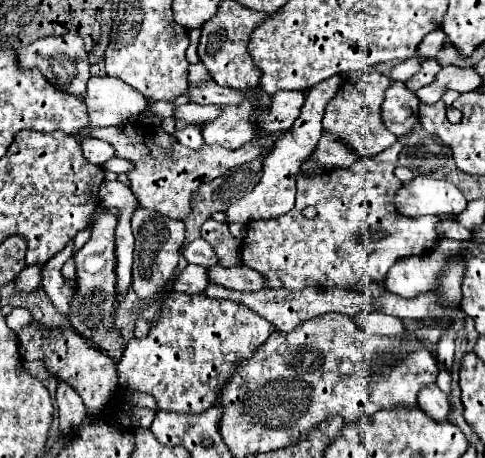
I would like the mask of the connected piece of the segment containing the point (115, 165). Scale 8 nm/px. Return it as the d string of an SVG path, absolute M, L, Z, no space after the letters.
M112 158L104 164L104 168L112 170L112 172L120 172L120 174L130 174L134 168L134 162L126 160L126 158Z

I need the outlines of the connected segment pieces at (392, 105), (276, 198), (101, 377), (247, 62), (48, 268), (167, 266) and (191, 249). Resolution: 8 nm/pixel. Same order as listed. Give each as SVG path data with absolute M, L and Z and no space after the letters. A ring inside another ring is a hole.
M394 82L390 92L386 92L386 102L382 104L382 120L386 128L398 138L410 134L418 124L418 96L404 84Z
M332 76L328 80L322 80L318 86L314 86L310 90L298 120L292 124L292 128L286 130L286 134L278 136L278 140L274 142L274 148L264 158L262 180L254 186L254 190L250 194L240 198L236 204L232 204L226 210L228 222L248 224L252 220L276 218L276 216L282 216L282 214L290 212L290 208L294 206L294 196L296 196L296 176L300 174L300 166L312 156L312 152L316 150L316 146L318 146L318 142L322 138L322 116L324 116L326 104L336 96L340 84L342 84L342 78Z
M26 326L18 334L20 354L26 362L42 360L46 362L46 368L52 372L54 378L60 378L76 388L80 398L86 404L88 414L100 414L110 396L118 390L118 378L116 378L116 364L102 354L100 350L88 346L84 338L74 334L72 330L52 328L52 330L38 330L36 326ZM64 332L64 334L62 334Z
M222 2L222 6L218 8L218 14L202 26L198 56L200 56L200 62L210 70L216 84L238 88L238 90L250 90L260 84L262 70L256 66L252 56L248 54L248 42L250 42L250 34L260 26L260 22L266 22L270 16L272 14L250 10L238 2Z
M66 244L62 252L58 252L54 258L50 258L44 266L44 280L42 288L50 296L52 304L58 308L58 312L70 316L70 302L76 294L76 280L66 280L62 276L62 264L72 256L72 244Z
M136 208L132 216L132 234L136 240L134 248L134 268L132 268L132 288L138 298L150 300L164 290L164 286L174 280L174 272L178 266L178 248L184 244L184 222L164 218L162 214L146 208Z
M196 238L194 242L190 242L184 250L184 258L190 264L202 264L202 266L214 266L218 264L218 258L212 250L212 246L204 240L204 238Z

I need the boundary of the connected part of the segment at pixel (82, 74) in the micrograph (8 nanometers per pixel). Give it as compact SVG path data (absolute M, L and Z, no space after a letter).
M66 34L66 36L58 36L58 38L40 38L34 44L26 46L20 50L18 54L18 66L22 70L40 70L46 80L60 92L64 94L72 94L76 98L84 98L86 96L86 82L90 78L90 64L88 64L88 54L84 50L84 42L80 36L74 34Z

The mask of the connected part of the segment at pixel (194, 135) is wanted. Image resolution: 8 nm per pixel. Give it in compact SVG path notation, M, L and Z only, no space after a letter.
M186 126L186 128L180 128L174 132L174 136L178 138L180 144L184 144L186 148L192 148L192 150L200 150L204 146L204 140L202 140L202 134L200 134L200 128L196 126Z

